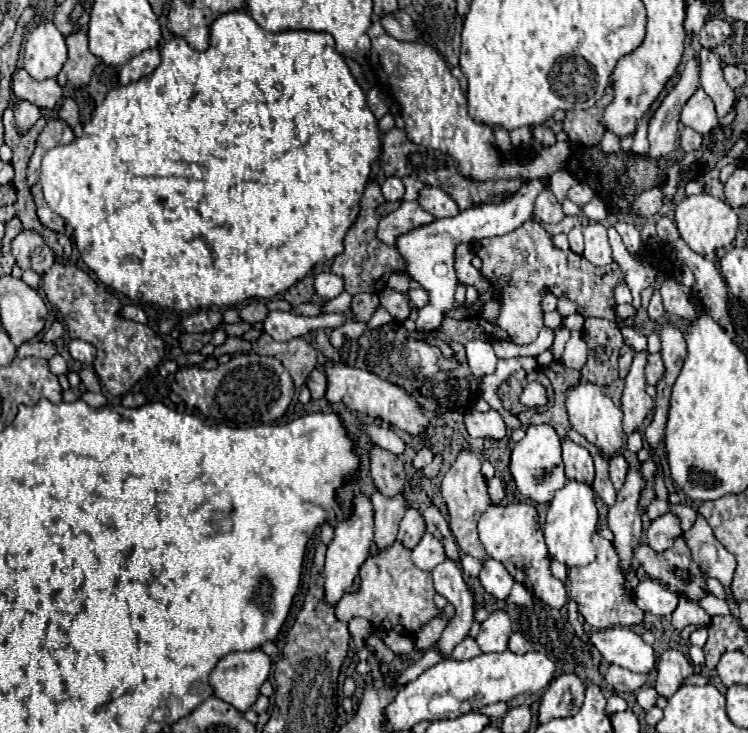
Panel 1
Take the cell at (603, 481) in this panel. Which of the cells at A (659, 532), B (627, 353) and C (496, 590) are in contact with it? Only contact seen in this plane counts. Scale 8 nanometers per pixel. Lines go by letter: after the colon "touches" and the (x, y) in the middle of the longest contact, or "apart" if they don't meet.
A: apart
B: apart
C: apart

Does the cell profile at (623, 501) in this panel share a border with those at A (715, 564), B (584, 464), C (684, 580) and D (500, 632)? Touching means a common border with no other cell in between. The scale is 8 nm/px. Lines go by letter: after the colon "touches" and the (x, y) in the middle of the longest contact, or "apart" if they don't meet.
A: apart
B: apart
C: touches (633, 550)
D: apart

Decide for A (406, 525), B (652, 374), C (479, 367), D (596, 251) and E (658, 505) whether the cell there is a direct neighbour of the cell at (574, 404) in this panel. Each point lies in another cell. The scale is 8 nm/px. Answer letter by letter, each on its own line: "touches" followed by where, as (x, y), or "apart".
A: apart
B: apart
C: apart
D: apart
E: apart

